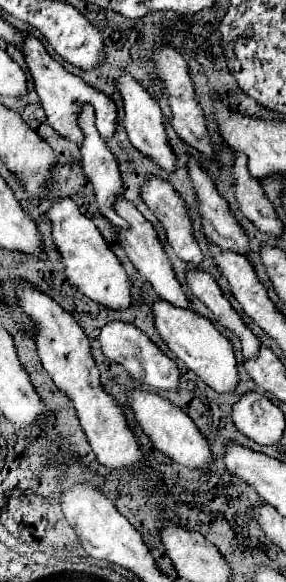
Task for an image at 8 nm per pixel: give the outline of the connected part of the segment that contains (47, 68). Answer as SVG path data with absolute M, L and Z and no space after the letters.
M24 35L20 51L22 51L24 61L28 65L28 71L32 75L34 89L36 89L36 93L40 97L40 103L42 103L42 107L46 111L46 119L56 129L56 133L60 133L62 137L68 137L68 139L72 139L74 143L80 145L82 143L82 131L80 131L80 127L76 123L76 115L78 115L80 105L88 101L88 103L92 103L92 107L96 111L96 127L98 127L100 135L102 137L114 135L114 129L116 129L116 105L110 101L110 97L106 97L104 93L100 93L94 87L90 87L88 83L84 83L82 77L72 75L70 71L66 71L62 67L62 63L58 63L46 51L42 41L38 41L34 35Z

